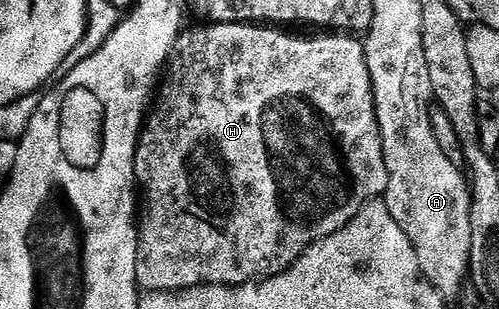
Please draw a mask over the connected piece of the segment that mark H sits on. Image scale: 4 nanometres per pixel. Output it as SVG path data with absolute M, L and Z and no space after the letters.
M209 22L209 23L208 23L208 24L207 24L207 25L200 25L200 26L204 26L204 27L196 27L196 28L194 28L194 29L193 29L193 31L191 31L191 29L188 29L188 30L185 30L185 31L184 31L184 32L183 32L183 33L182 33L182 34L181 34L181 35L180 35L180 36L179 36L179 37L178 37L178 41L177 41L177 42L176 42L176 48L174 48L174 50L173 50L173 51L172 51L172 57L171 57L171 60L170 60L170 62L169 62L169 63L168 63L168 64L167 64L167 67L166 67L166 74L165 74L165 75L164 75L164 76L163 76L163 79L162 79L162 86L161 86L161 87L160 87L160 88L159 88L159 91L158 91L158 102L157 102L157 103L156 103L156 104L155 104L155 106L153 106L153 107L152 107L152 108L151 108L151 111L150 111L150 114L149 114L149 115L148 115L148 116L147 116L147 119L146 119L146 122L145 122L145 124L144 124L144 126L143 126L143 128L142 128L142 130L141 130L141 133L140 133L140 141L139 141L139 143L137 143L137 145L136 145L136 181L137 181L137 184L138 184L138 187L139 187L139 190L140 190L140 191L141 191L141 192L142 192L142 195L143 195L143 198L144 198L144 195L145 195L145 197L146 197L146 198L148 198L148 200L146 200L146 201L145 201L145 203L144 203L144 200L143 200L143 203L142 203L142 210L141 210L141 211L140 211L140 212L139 212L139 215L138 215L138 230L139 230L139 233L140 233L140 240L139 240L139 241L138 241L138 257L137 257L137 258L136 258L136 285L137 285L137 288L140 288L140 289L143 289L143 290L144 290L144 291L145 291L145 292L148 292L148 293L153 293L153 292L160 292L160 291L170 291L170 292L173 292L173 291L189 291L189 290L191 290L191 288L192 288L192 287L206 287L206 286L209 286L209 285L211 285L211 286L214 286L214 287L241 287L241 286L242 286L242 285L243 285L243 284L244 284L244 283L255 283L255 282L257 282L257 281L263 281L263 280L265 280L265 279L271 279L271 278L272 278L272 276L273 276L273 275L281 275L281 274L282 274L282 273L283 273L283 271L284 271L284 270L285 270L285 269L287 269L287 267L292 267L292 266L294 266L294 265L295 265L295 263L297 263L297 262L298 262L298 260L299 260L299 259L300 259L300 258L301 258L301 257L303 257L303 255L304 255L304 254L305 254L305 253L306 253L306 249L310 249L310 248L311 248L311 247L312 247L312 246L313 246L313 245L315 245L315 243L317 243L317 242L318 242L318 241L322 241L322 240L323 240L323 239L325 239L325 238L326 238L326 237L330 237L330 236L331 236L331 235L333 235L333 234L334 234L334 233L338 233L338 229L342 229L342 228L343 228L343 227L345 227L345 225L347 225L347 223L348 223L348 222L350 222L350 221L351 221L351 219L352 219L352 218L354 218L354 217L355 217L355 215L357 215L357 214L358 214L358 213L359 213L359 211L361 211L361 210L362 210L362 208L363 208L363 207L365 207L365 206L366 206L366 205L367 205L367 203L371 203L371 202L373 202L373 201L376 201L376 200L379 200L379 199L380 199L380 198L381 198L381 196L383 196L383 193L384 193L384 191L385 191L385 190L386 190L386 189L387 189L387 187L388 187L388 170L387 170L387 169L386 169L386 161L385 161L385 160L384 160L384 150L383 150L383 149L382 149L382 137L381 137L381 136L380 136L380 126L379 126L379 125L378 125L378 117L377 117L377 116L376 116L376 106L375 106L375 105L374 105L374 93L373 93L373 92L372 92L372 78L371 78L371 77L370 77L370 69L369 69L369 68L368 68L368 66L367 66L367 65L366 65L366 53L365 53L365 52L364 52L364 45L363 45L363 42L361 42L361 40L360 40L360 39L359 39L359 38L356 38L356 37L353 37L353 36L352 36L352 35L351 35L351 34L348 34L348 33L320 33L320 34L317 34L317 35L320 35L320 36L318 36L318 37L317 37L317 39L299 39L299 37L298 37L298 36L296 36L296 35L287 35L287 33L286 33L286 32L284 32L284 31L287 31L287 30L284 30L284 29L277 29L277 28L276 28L276 27L275 27L275 26L272 26L272 25L253 25L253 24L250 24L250 23L213 23L213 22Z

